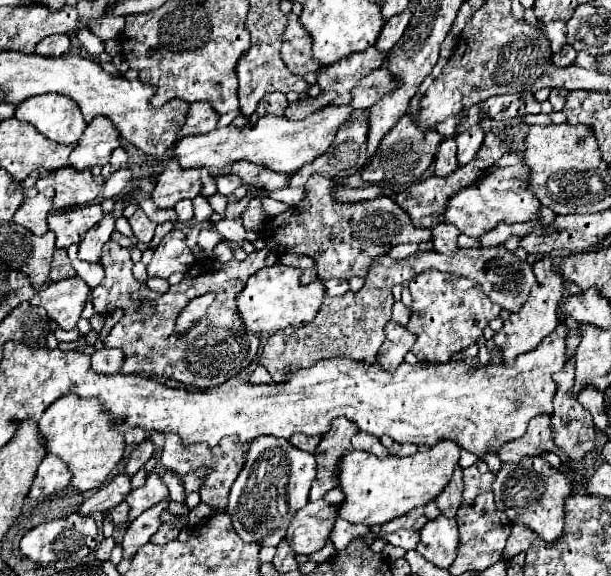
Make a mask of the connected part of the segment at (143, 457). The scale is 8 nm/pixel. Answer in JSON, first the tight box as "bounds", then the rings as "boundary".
{"bounds":[125,440,155,476],"boundary":[[[145,440],[145,442],[137,444],[137,448],[131,452],[131,456],[129,456],[127,464],[125,464],[125,472],[133,476],[139,468],[143,468],[145,462],[153,456],[153,448],[155,448],[155,446],[153,446],[151,440]]]}

